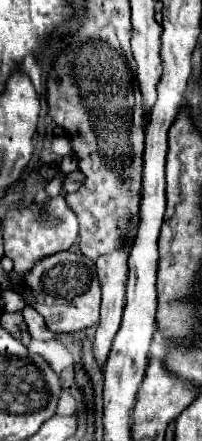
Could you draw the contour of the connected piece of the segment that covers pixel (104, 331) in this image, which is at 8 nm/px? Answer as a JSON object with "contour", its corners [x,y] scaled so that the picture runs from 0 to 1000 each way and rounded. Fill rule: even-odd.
{"contour":[[[619,565],[559,569],[480,587],[480,628],[500,642],[500,723],[460,769],[460,810],[510,841],[520,814],[540,810],[540,787],[589,751],[599,710],[619,692],[619,642],[629,642],[629,587]]]}

